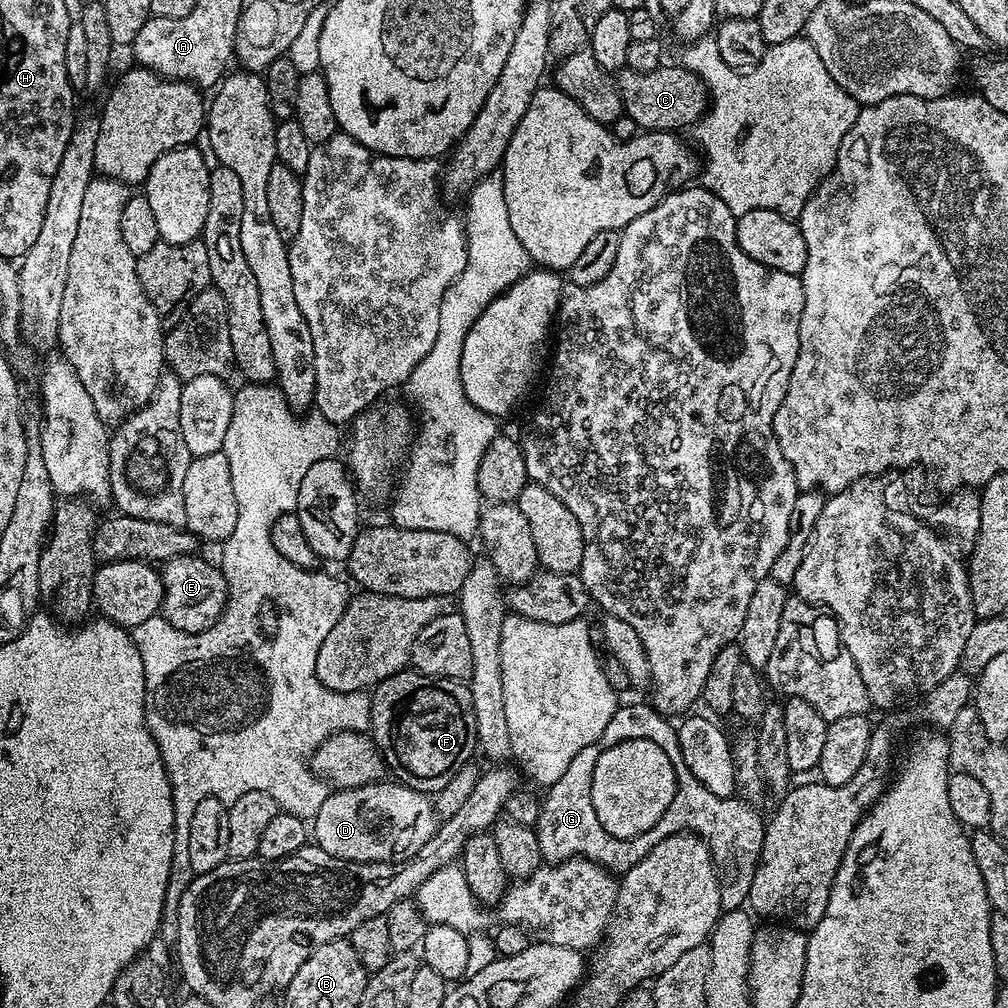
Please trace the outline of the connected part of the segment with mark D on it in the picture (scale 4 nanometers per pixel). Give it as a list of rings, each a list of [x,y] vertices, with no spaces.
[[[377,782],[357,788],[342,788],[333,791],[330,802],[324,804],[322,810],[318,810],[310,828],[315,847],[326,850],[326,854],[334,858],[353,860],[359,864],[362,862],[392,862],[397,858],[410,857],[418,850],[422,850],[422,846],[430,842],[430,838],[436,833],[438,827],[438,817],[433,801],[425,793],[407,788],[405,784],[388,783]]]

